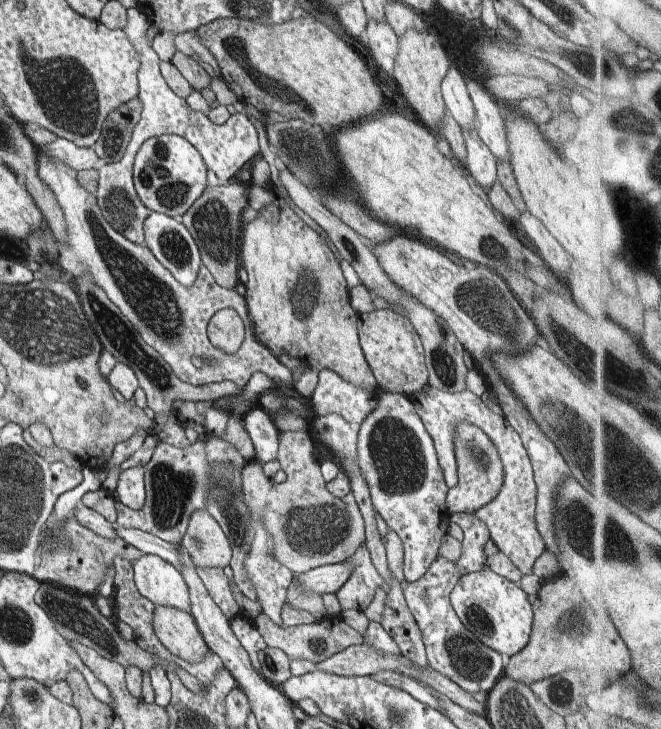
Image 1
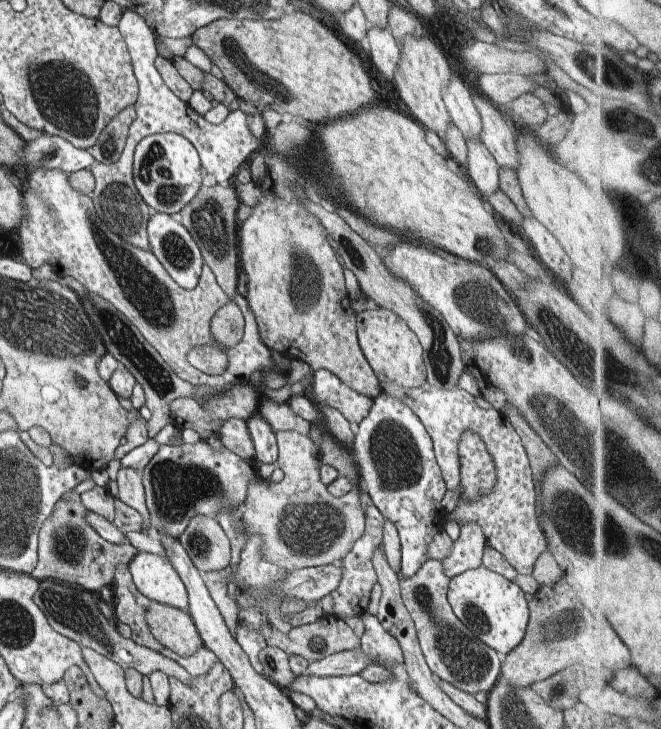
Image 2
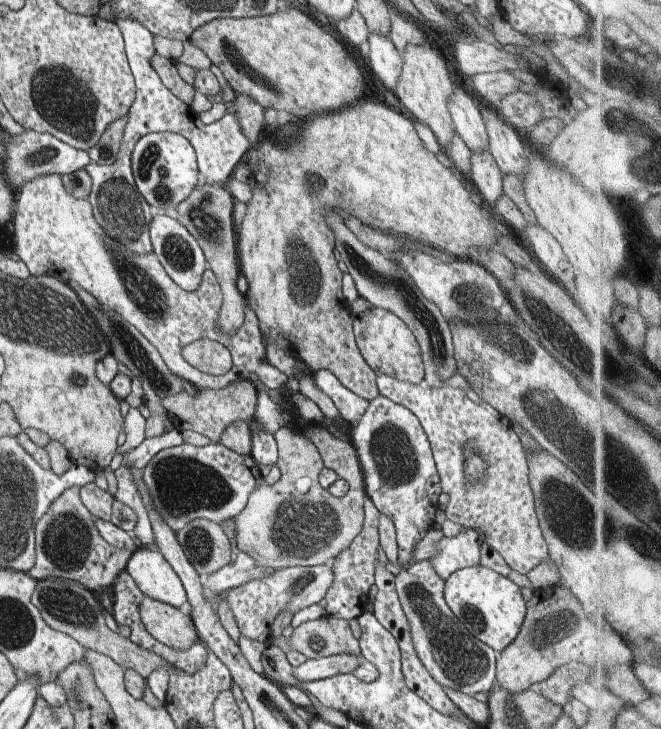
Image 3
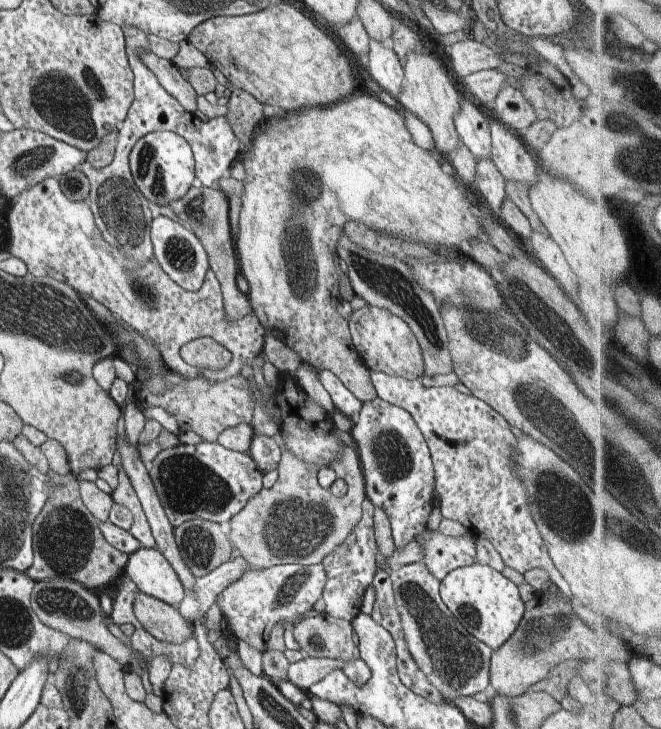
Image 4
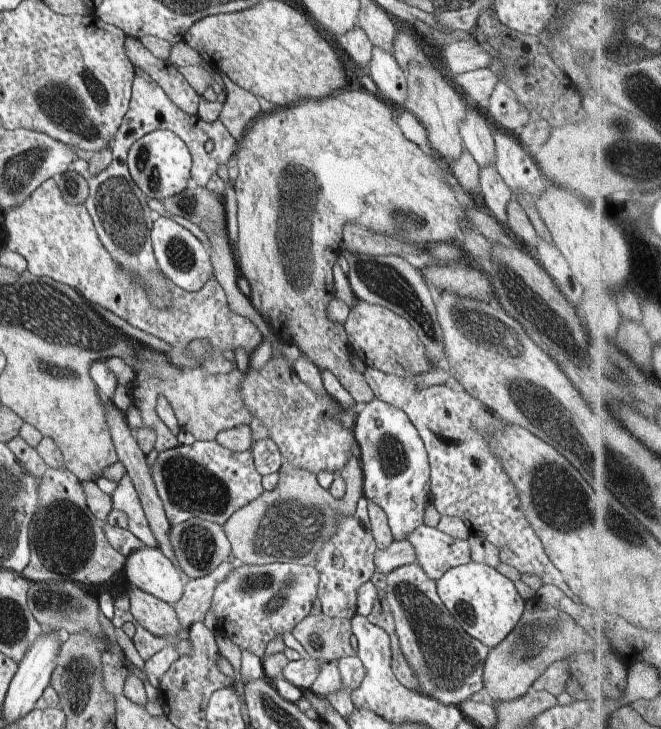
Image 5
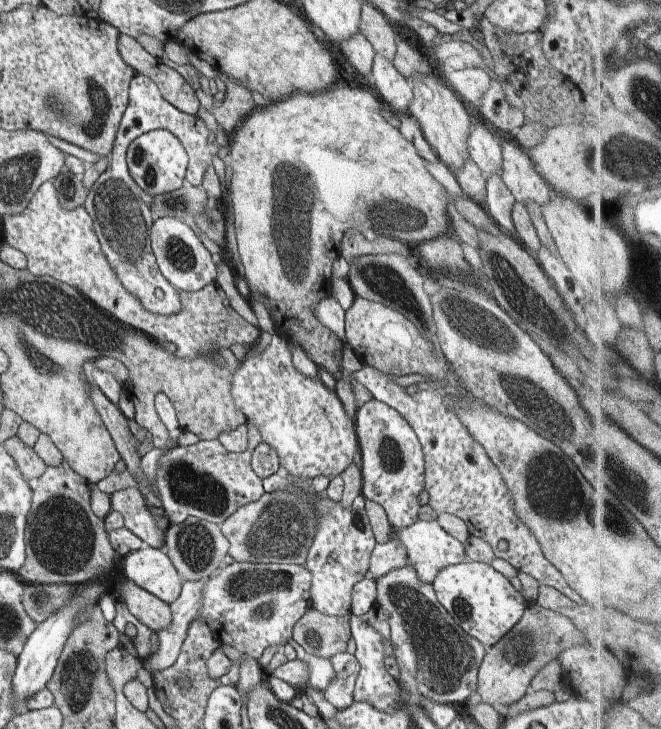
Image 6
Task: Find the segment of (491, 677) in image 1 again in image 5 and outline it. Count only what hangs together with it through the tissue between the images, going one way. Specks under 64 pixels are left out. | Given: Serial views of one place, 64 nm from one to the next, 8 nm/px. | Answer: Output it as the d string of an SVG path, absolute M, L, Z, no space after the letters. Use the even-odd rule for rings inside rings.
M414 562L387 574L384 604L393 612L399 646L404 658L416 671L422 694L448 706L459 706L472 698L484 686L484 665L489 650L478 639L471 637L456 622L437 593L437 582Z

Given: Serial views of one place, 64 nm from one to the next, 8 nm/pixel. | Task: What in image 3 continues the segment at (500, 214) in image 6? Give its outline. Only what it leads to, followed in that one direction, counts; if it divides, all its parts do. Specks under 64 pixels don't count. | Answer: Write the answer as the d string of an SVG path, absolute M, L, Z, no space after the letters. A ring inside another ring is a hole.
M472 151L471 172L468 176L477 192L492 206L502 191L503 173L490 151Z

